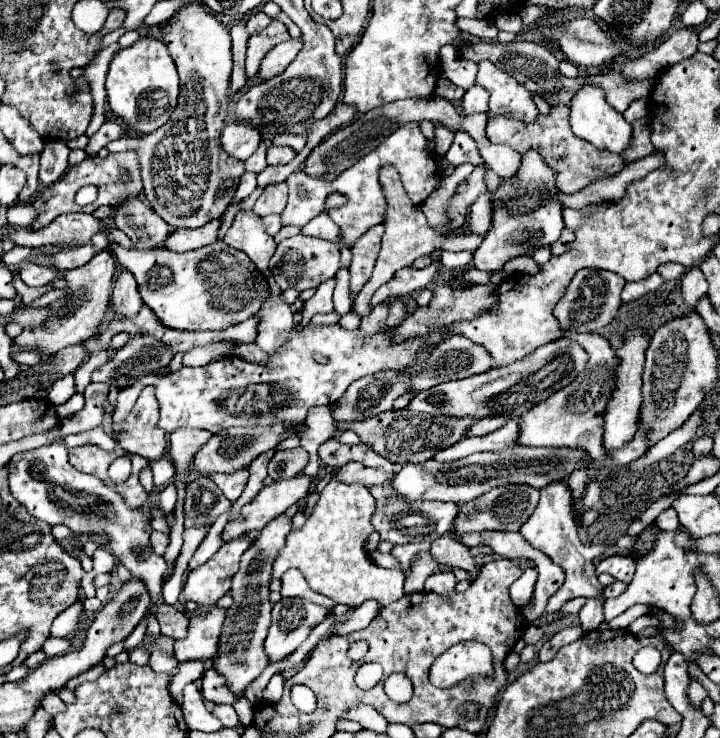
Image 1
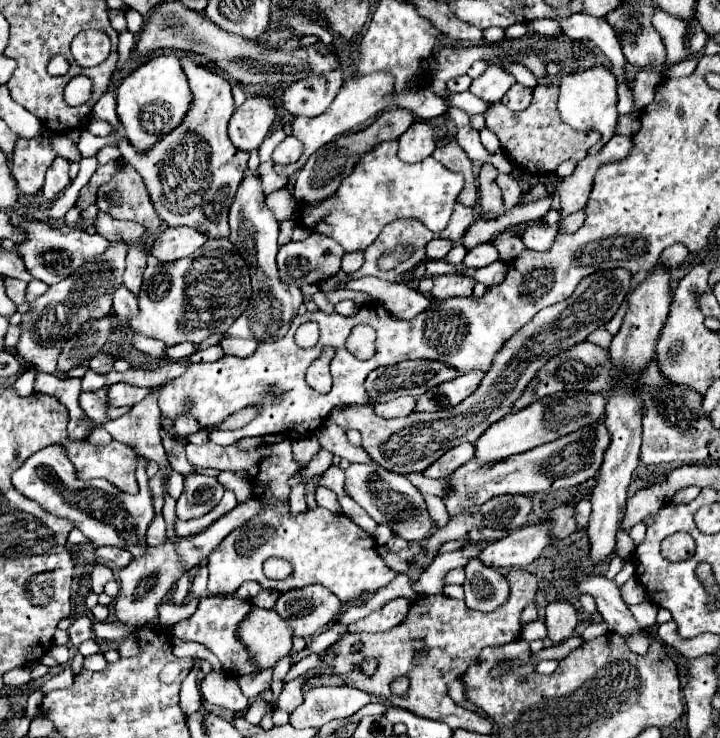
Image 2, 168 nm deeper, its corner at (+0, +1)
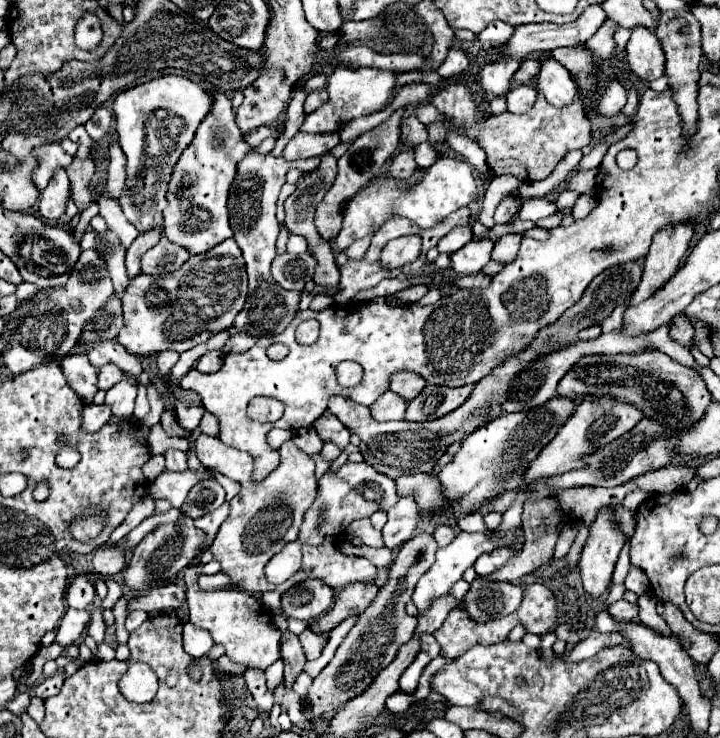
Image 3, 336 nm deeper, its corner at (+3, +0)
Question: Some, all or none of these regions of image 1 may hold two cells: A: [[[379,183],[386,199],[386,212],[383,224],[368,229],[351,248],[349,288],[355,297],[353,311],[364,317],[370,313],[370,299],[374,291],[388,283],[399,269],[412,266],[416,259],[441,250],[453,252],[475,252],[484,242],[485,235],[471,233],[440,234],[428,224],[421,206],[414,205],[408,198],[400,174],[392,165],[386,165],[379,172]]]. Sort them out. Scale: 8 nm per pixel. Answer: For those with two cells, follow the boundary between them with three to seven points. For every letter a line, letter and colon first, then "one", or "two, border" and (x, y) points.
A: two, border (383, 224), (384, 229), (380, 248), (372, 272), (355, 296)

